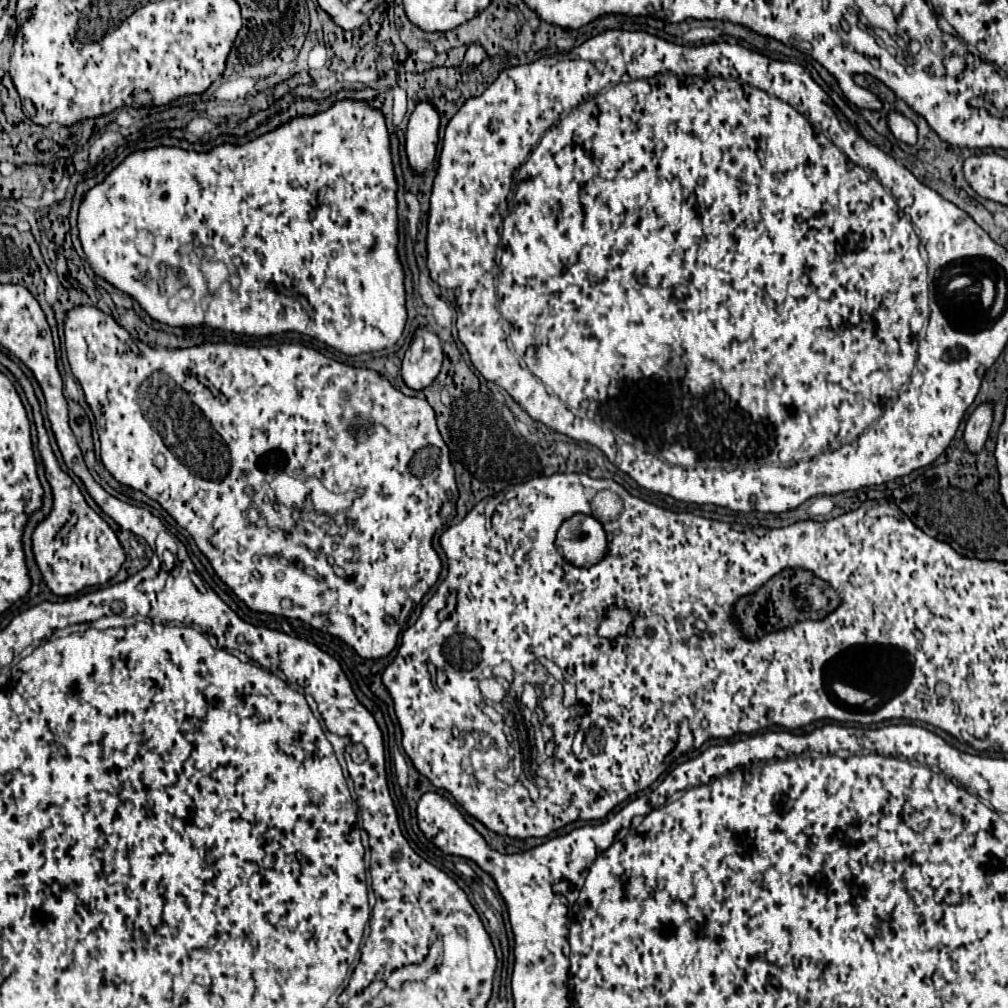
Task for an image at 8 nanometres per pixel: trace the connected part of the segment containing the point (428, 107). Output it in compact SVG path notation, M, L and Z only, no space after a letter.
M418 104L410 116L406 128L406 154L414 174L424 174L434 158L438 144L438 126L440 116L432 104Z

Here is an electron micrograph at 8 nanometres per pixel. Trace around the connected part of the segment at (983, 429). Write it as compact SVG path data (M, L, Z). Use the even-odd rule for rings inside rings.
M982 404L970 414L964 430L964 442L970 452L980 452L984 448L990 424L992 424L992 404Z

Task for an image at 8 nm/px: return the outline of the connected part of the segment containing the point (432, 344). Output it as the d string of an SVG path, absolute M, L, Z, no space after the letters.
M426 326L420 328L420 334L424 338L424 352L420 360L410 362L408 358L404 358L402 362L402 378L414 390L426 388L438 376L442 360L444 360L444 352L442 352L438 334L432 334Z

